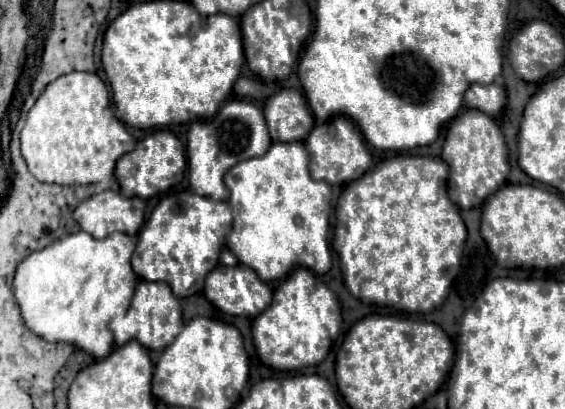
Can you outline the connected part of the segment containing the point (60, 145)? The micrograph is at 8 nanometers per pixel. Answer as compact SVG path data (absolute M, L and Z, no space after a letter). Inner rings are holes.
M71 72L51 82L21 130L21 154L29 172L49 184L95 184L109 178L119 156L135 148L135 138L113 114L109 90L97 74Z

